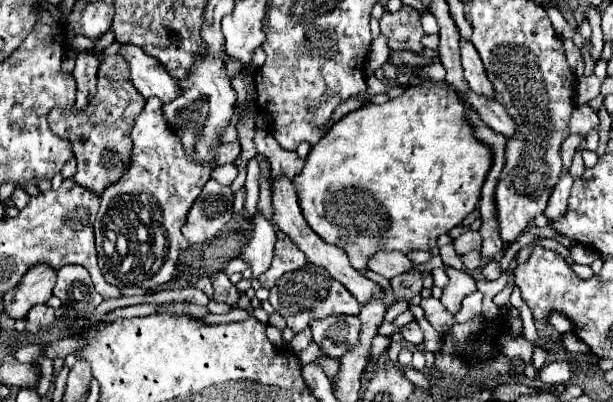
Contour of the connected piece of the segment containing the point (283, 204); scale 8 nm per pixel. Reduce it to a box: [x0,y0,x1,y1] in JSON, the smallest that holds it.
[272,176,382,306]

